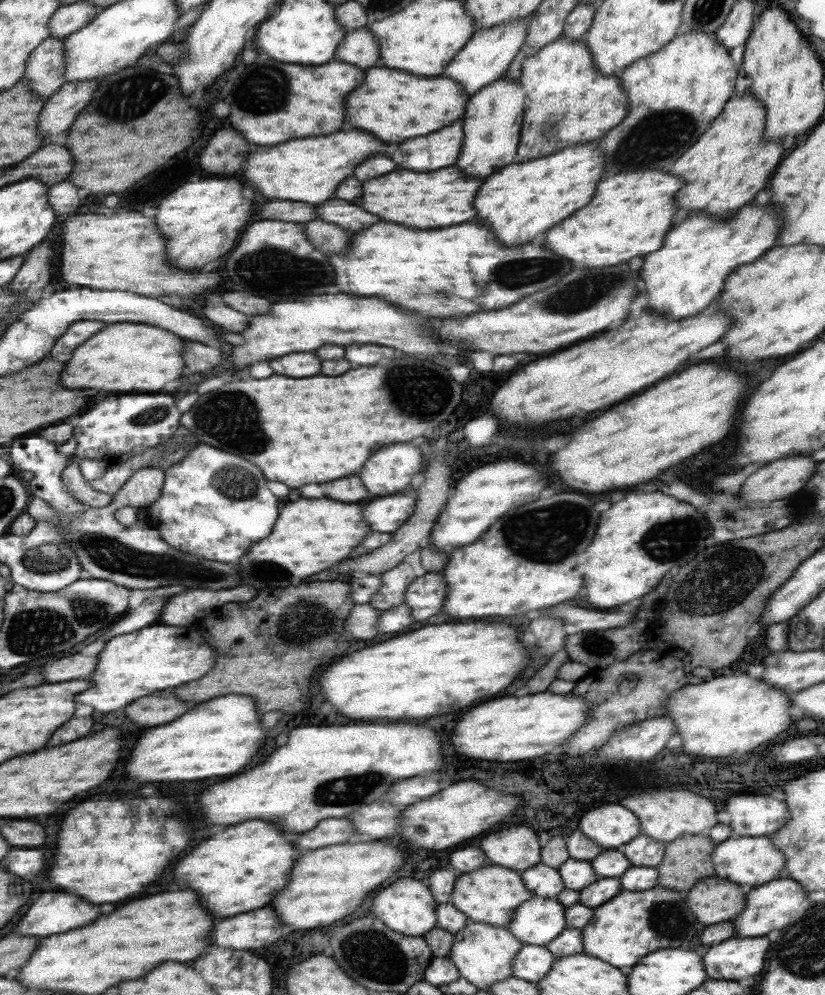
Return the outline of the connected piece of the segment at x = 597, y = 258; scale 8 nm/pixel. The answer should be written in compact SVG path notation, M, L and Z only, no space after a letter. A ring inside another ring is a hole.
M662 170L620 172L606 178L596 188L596 198L582 210L574 212L546 234L546 248L568 258L578 268L604 268L622 264L634 256L644 256L662 248L664 236L676 214L676 192L684 180Z

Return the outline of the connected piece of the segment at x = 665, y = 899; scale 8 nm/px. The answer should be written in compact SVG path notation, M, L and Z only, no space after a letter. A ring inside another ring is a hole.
M659 884L650 890L630 892L622 890L614 900L594 908L592 922L584 926L584 953L596 956L616 968L634 966L642 956L662 950L678 948L684 942L697 938L696 920L686 904L687 891L662 888Z

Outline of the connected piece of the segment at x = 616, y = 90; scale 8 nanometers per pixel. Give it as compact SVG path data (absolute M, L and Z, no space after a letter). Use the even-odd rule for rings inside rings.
M560 37L526 58L518 78L527 92L518 160L534 160L572 144L598 140L626 118L629 96L619 76L603 75L592 58L584 39L568 37Z

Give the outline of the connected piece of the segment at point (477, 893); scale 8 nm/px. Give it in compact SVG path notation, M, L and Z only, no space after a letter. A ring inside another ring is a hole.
M488 864L476 872L462 874L462 878L456 880L450 903L468 916L470 921L508 927L517 908L523 902L530 900L533 895L520 873L502 866Z

